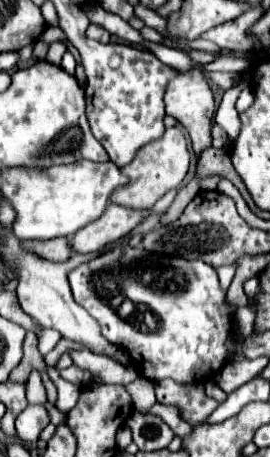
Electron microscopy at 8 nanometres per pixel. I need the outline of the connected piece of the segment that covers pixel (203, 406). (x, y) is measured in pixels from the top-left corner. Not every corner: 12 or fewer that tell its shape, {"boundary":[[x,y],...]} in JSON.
{"boundary":[[154,383],[158,403],[180,407],[182,419],[200,425],[218,407],[204,387]]}

